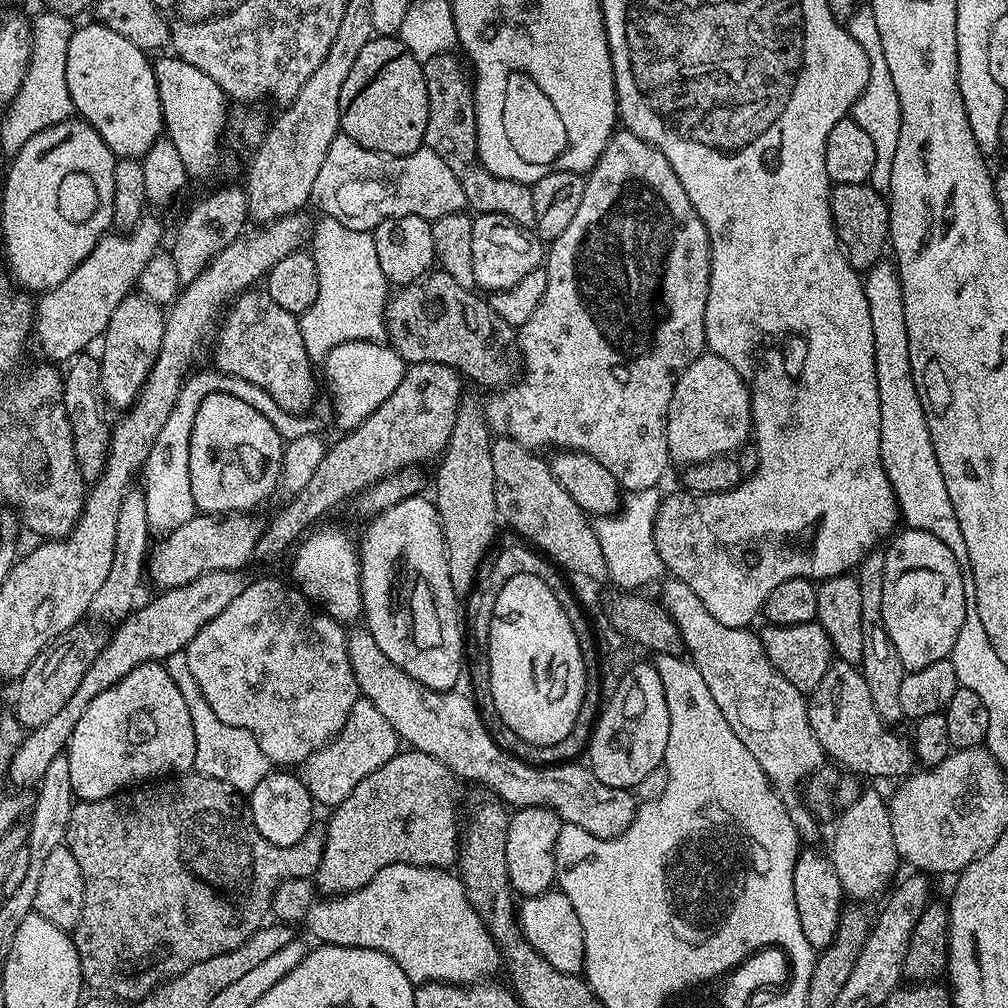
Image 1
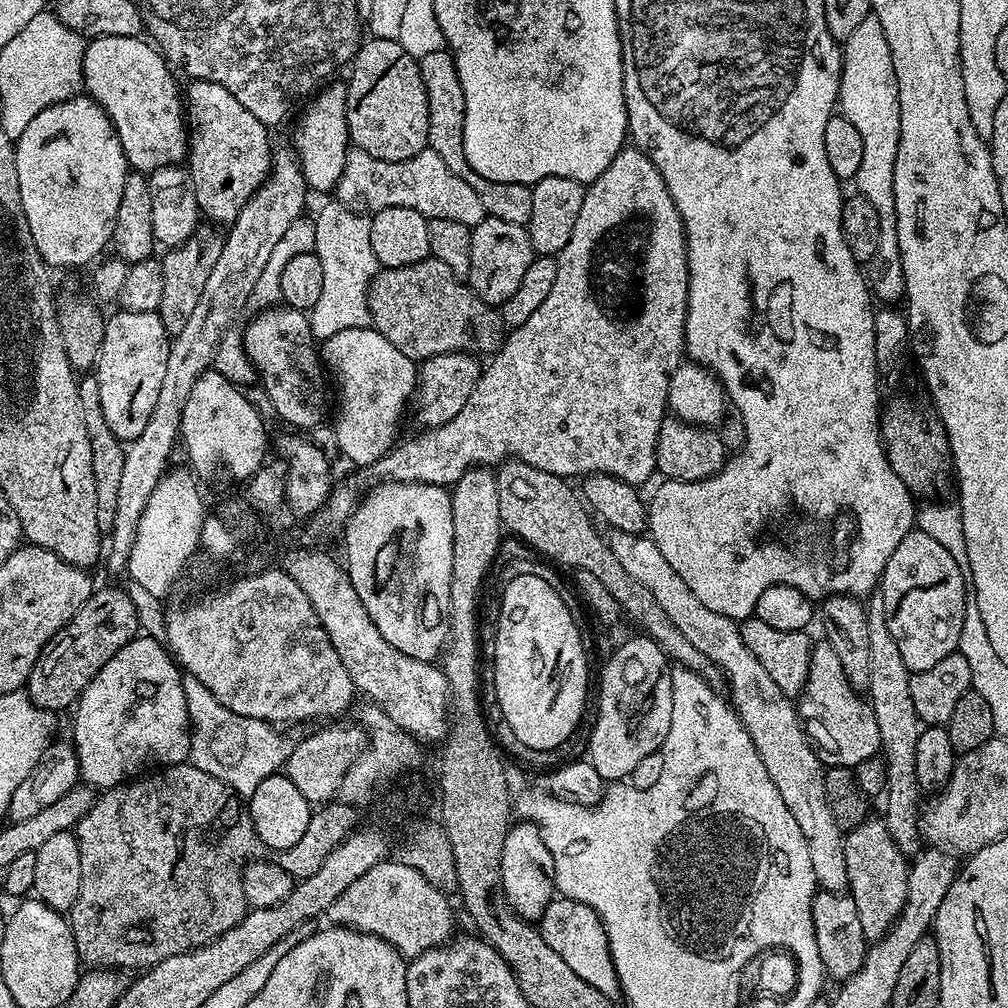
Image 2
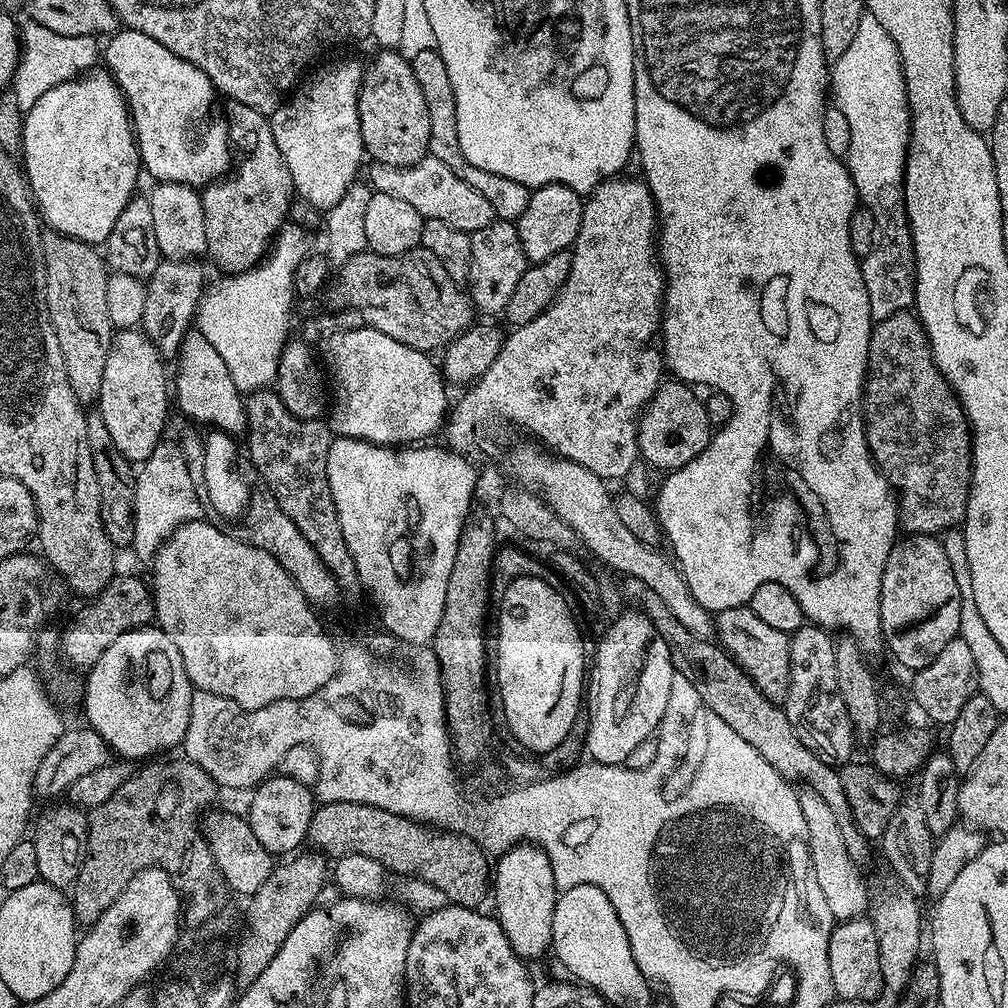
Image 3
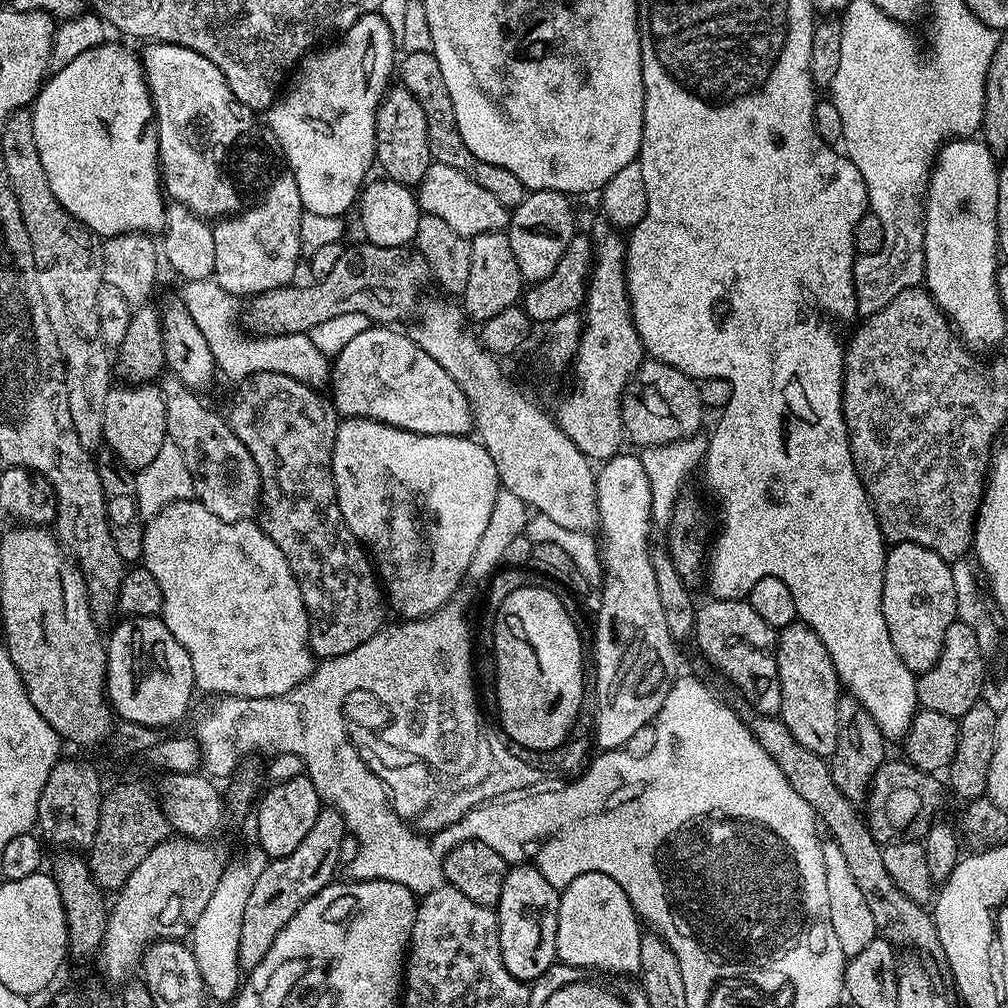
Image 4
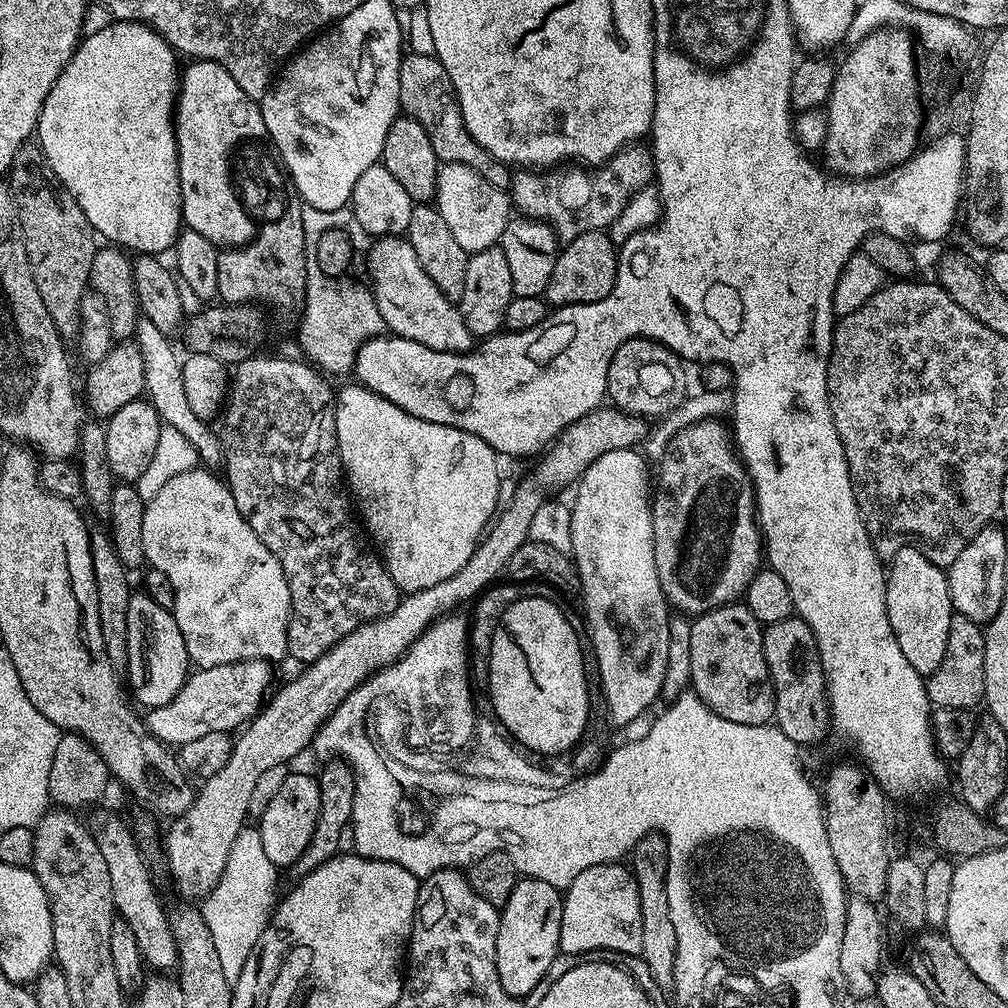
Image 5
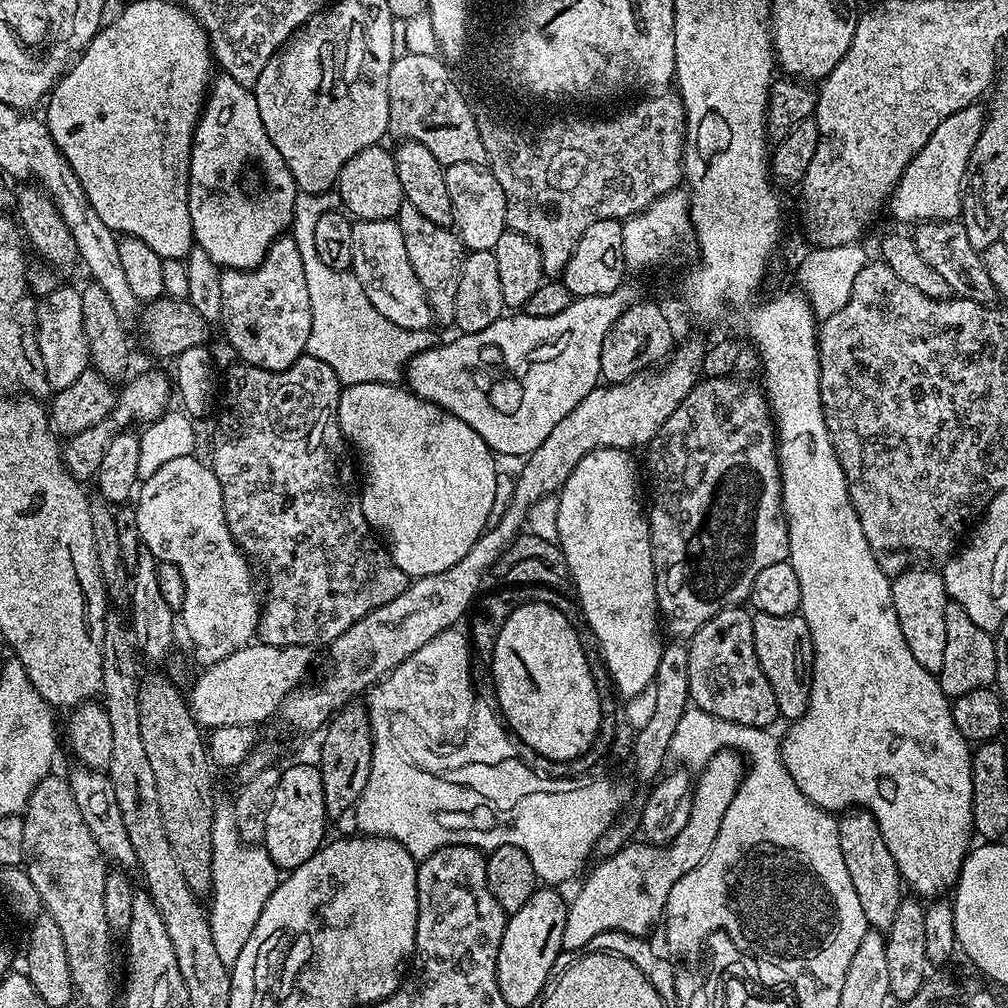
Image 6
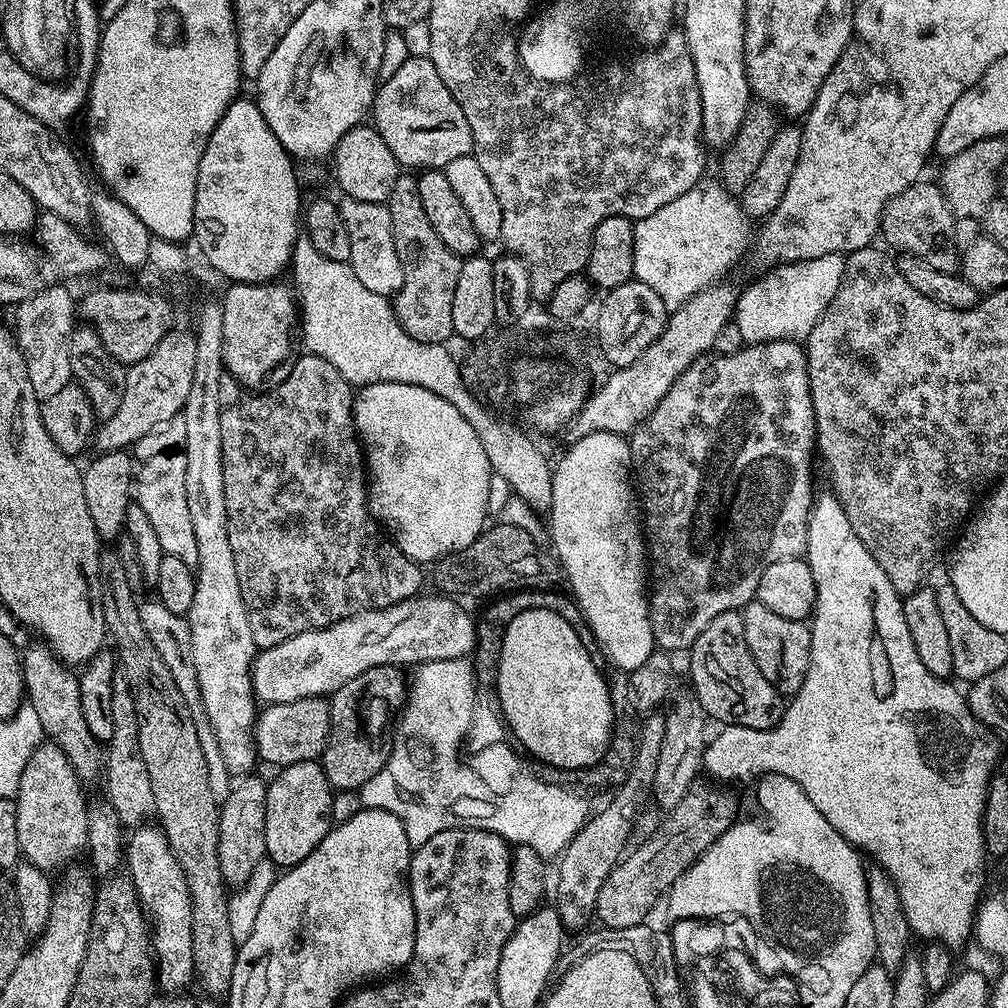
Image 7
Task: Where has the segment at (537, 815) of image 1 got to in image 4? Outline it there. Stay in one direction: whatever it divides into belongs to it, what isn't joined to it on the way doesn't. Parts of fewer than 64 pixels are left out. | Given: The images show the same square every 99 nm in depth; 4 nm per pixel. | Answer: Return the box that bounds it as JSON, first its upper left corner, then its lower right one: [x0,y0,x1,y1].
[495,863,560,982]

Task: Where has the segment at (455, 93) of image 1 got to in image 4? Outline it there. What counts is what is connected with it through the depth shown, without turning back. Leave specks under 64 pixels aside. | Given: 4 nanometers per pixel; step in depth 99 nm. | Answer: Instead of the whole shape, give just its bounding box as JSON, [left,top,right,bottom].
[398,51,526,209]

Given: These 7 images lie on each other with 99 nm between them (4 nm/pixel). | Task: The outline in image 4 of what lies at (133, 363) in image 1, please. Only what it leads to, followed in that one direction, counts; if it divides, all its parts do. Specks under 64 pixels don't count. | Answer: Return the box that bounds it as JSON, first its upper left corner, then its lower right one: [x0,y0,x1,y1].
[104,383,168,470]

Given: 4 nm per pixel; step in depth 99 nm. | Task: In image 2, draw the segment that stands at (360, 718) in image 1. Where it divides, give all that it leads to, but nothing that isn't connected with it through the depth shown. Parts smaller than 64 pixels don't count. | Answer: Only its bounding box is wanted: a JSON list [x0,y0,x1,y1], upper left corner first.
[282,722,370,806]

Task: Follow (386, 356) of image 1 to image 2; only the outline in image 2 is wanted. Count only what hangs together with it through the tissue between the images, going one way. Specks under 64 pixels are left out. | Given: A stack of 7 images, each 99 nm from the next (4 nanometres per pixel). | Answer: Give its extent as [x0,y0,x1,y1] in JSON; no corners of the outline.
[322,326,418,466]

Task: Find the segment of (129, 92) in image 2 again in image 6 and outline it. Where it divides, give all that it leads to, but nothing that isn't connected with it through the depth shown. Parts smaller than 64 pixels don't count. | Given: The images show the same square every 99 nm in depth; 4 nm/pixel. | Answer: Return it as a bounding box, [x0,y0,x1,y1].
[188,75,297,269]

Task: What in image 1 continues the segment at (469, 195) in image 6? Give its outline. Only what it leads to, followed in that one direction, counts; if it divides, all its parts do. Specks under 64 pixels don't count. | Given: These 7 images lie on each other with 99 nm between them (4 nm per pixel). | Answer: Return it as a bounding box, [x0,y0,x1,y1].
[311,134,468,232]

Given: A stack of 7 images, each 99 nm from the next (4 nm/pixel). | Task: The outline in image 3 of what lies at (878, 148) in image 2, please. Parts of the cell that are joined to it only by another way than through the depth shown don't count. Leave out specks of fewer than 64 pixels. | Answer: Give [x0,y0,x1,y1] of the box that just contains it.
[830,14,916,321]

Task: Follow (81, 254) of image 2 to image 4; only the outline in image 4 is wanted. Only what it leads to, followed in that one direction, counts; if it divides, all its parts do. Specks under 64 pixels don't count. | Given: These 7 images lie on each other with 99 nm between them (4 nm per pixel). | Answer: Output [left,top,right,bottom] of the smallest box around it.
[31,42,166,238]

